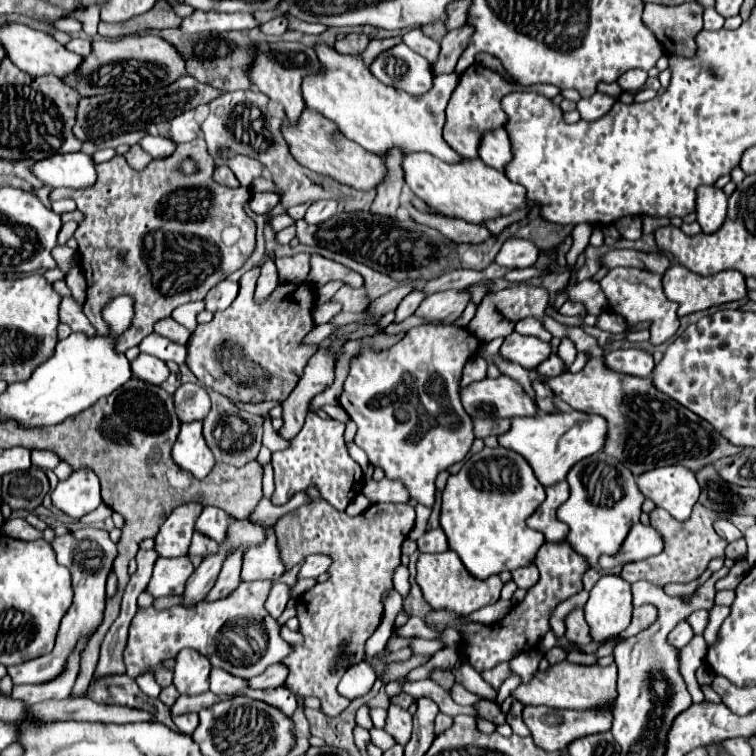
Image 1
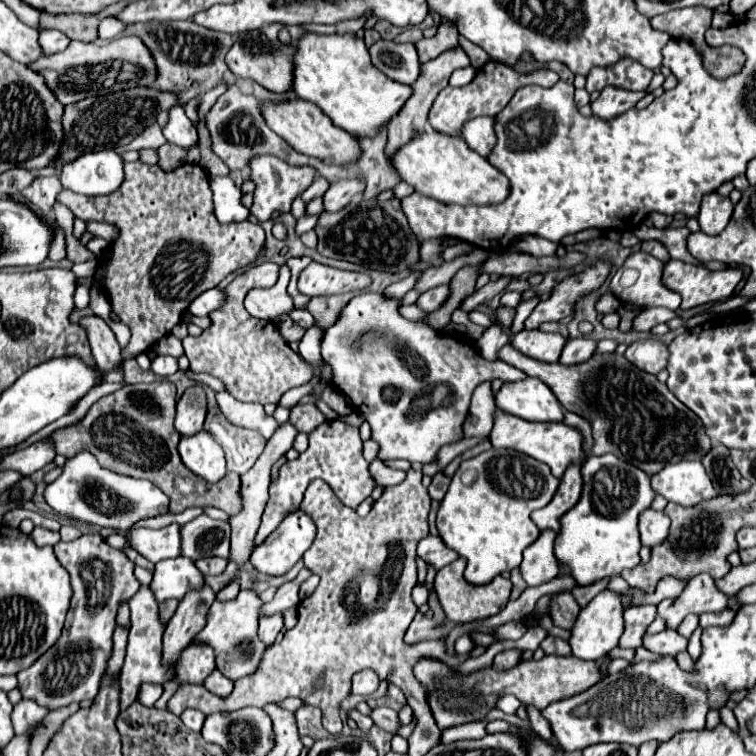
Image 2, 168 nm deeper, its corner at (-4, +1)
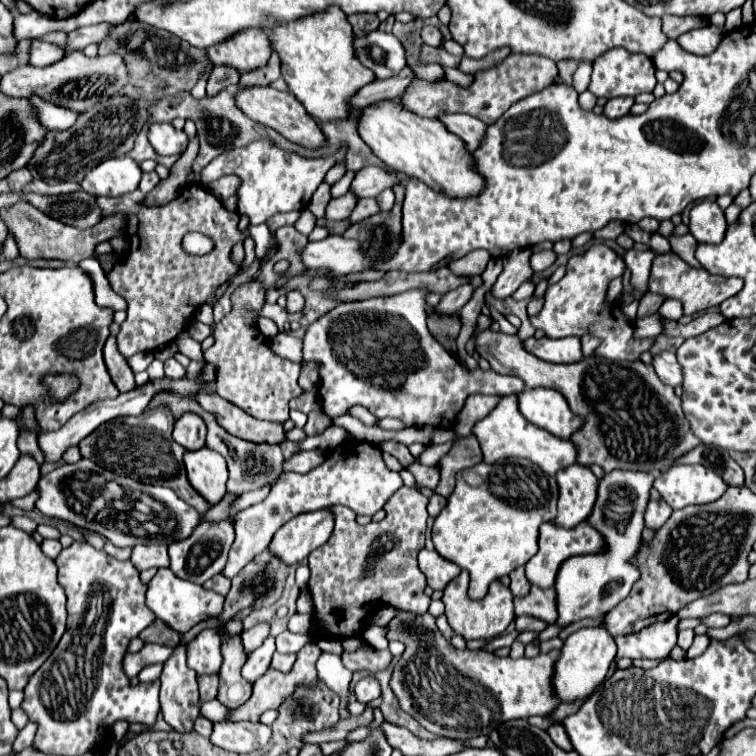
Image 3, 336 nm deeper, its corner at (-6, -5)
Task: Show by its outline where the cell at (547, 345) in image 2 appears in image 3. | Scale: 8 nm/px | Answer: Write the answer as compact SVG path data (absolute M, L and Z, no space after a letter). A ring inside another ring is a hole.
M532 336L532 338L524 340L524 346L530 354L534 354L546 362L568 364L568 362L580 362L584 358L578 336L568 336L568 338L558 338L558 340L548 338L548 336L536 340Z

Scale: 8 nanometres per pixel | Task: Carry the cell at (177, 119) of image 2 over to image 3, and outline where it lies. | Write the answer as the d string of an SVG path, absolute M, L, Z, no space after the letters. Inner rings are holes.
M154 122L148 128L148 142L160 156L182 154L188 146L188 136L182 130L176 130L168 122Z

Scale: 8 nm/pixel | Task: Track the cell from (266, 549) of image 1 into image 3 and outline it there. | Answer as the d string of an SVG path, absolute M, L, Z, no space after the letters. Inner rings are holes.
M330 510L304 512L292 518L272 538L272 552L288 566L308 558L312 550L324 544L334 528L334 514Z

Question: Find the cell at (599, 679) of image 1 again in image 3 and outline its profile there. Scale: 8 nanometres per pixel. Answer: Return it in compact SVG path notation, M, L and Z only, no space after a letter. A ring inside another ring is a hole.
M398 610L396 616L386 624L388 640L400 640L406 650L400 656L400 660L392 668L390 686L402 706L404 712L408 712L412 718L416 718L428 732L452 740L468 742L474 736L488 734L496 726L500 726L506 720L512 718L530 718L534 714L548 714L552 712L556 704L556 696L552 696L552 674L554 674L554 662L558 658L556 650L550 650L548 654L538 654L536 658L498 658L494 652L486 650L456 650L436 628L436 618L432 614L412 614Z

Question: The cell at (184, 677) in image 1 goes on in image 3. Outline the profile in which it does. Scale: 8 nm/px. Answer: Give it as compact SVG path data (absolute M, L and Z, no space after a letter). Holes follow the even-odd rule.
M216 628L202 630L186 648L188 666L198 674L218 674L222 664L220 632Z

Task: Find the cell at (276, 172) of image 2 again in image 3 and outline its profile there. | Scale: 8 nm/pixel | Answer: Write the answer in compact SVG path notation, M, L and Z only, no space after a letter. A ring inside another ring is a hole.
M256 140L244 148L222 152L216 160L212 160L208 166L202 168L200 176L202 184L214 182L230 174L238 176L240 178L240 186L236 190L238 212L248 216L250 224L264 224L274 214L306 210L312 194L322 184L326 172L344 158L344 152L346 148L342 146L336 154L326 158L302 158L296 152L282 150L272 140Z

